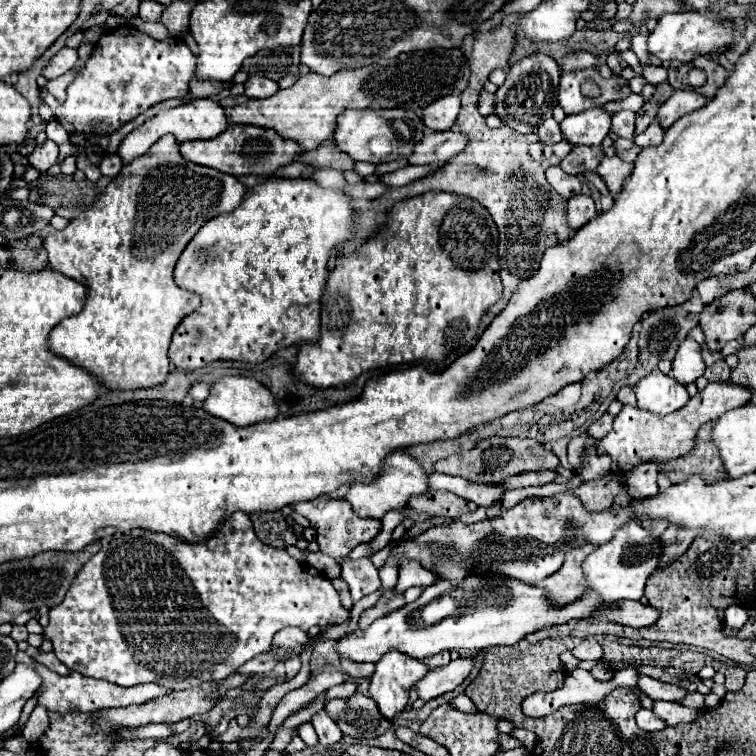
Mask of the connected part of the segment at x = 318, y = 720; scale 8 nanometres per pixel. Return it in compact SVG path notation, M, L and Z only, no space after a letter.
M326 709L316 711L316 713L312 715L312 725L314 725L316 733L318 733L320 745L332 745L332 743L336 743L336 741L342 739L340 727L338 727L336 721L328 715Z

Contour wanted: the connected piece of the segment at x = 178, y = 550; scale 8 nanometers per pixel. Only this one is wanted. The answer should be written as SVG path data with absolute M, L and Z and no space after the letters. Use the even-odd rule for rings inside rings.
M236 511L232 517L228 517L222 523L220 533L216 531L210 539L206 539L202 543L184 543L184 541L174 539L174 537L170 537L166 533L152 533L152 531L146 531L146 529L132 529L130 533L114 537L106 549L100 549L76 573L70 589L64 595L64 601L50 609L50 623L44 629L44 635L52 641L54 655L72 671L78 671L78 673L82 673L86 677L104 679L104 681L110 681L110 683L120 685L120 687L156 683L156 685L164 687L170 693L170 691L192 689L192 687L198 687L200 683L206 683L206 681L222 681L222 679L234 675L238 671L238 667L242 667L246 661L250 661L258 653L268 651L268 647L272 645L272 637L280 629L284 629L288 625L294 625L294 627L300 627L300 629L308 631L312 625L324 627L328 623L340 623L346 617L348 617L348 611L340 605L338 593L332 587L330 579L320 577L320 575L310 575L308 569L302 567L302 563L298 563L294 557L290 557L284 549L276 549L276 547L270 547L270 545L262 543L254 535L250 517L246 513L242 513L242 511Z

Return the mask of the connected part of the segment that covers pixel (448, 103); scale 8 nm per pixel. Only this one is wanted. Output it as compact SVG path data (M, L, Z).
M448 95L444 99L436 99L424 109L424 125L434 131L448 131L460 113L460 97Z

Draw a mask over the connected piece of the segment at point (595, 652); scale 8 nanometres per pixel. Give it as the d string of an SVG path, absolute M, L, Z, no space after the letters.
M584 639L582 643L578 643L574 649L572 649L574 657L584 661L584 659L600 659L602 657L602 647L596 639Z

